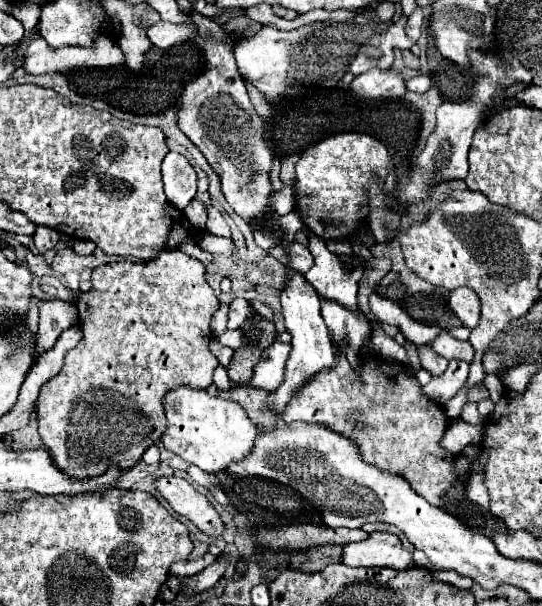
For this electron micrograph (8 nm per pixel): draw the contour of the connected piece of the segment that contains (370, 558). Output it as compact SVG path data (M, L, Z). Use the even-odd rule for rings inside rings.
M371 532L363 542L353 542L343 548L343 564L379 566L401 572L413 566L413 556L397 536L389 532Z

